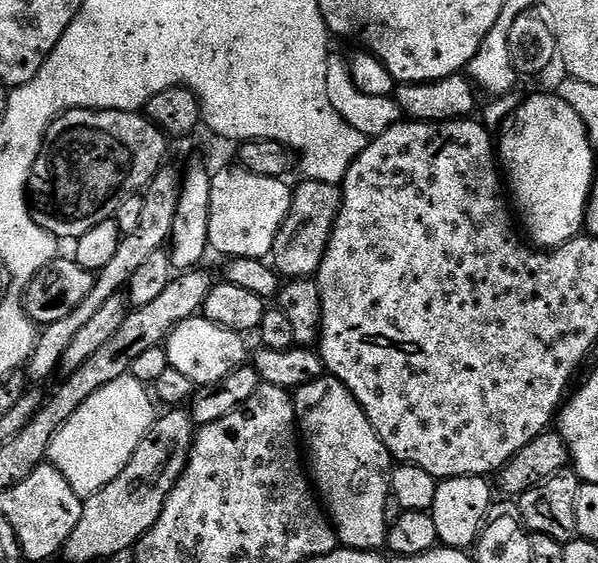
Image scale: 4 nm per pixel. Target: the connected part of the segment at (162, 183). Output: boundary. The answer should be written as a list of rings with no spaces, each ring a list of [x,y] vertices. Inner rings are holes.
[[[173,164],[163,166],[160,172],[150,181],[150,185],[144,191],[144,213],[136,232],[125,235],[122,242],[116,248],[116,256],[104,264],[104,268],[97,271],[94,279],[94,291],[72,312],[64,316],[64,320],[56,320],[51,326],[41,327],[40,333],[34,339],[34,350],[31,352],[28,361],[24,366],[24,373],[31,383],[46,382],[55,373],[59,373],[62,365],[64,352],[68,352],[68,344],[76,337],[76,332],[88,324],[94,313],[100,312],[101,306],[112,296],[123,293],[129,287],[132,276],[157,250],[163,249],[169,243],[172,236],[172,224],[176,224],[176,212],[180,204],[180,192],[182,191],[182,180],[184,174],[181,169],[177,170]]]

